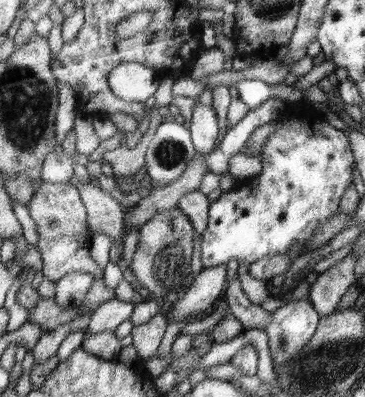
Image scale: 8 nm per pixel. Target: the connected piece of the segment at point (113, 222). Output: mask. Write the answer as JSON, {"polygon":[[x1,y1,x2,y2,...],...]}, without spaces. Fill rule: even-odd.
{"polygon":[[75,173,71,175,71,185,75,185,86,208,90,231,105,233,112,241,123,236,126,209,101,187,93,185,92,179,79,182]]}

